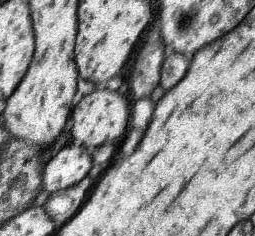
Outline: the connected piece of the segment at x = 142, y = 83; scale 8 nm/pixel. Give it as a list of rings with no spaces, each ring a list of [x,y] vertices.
[[[159,18],[151,26],[147,34],[147,42],[141,49],[141,54],[135,60],[133,72],[131,72],[131,92],[135,101],[145,96],[152,96],[155,86],[160,84],[159,72],[165,61],[168,49],[166,48],[161,30],[159,30]]]

